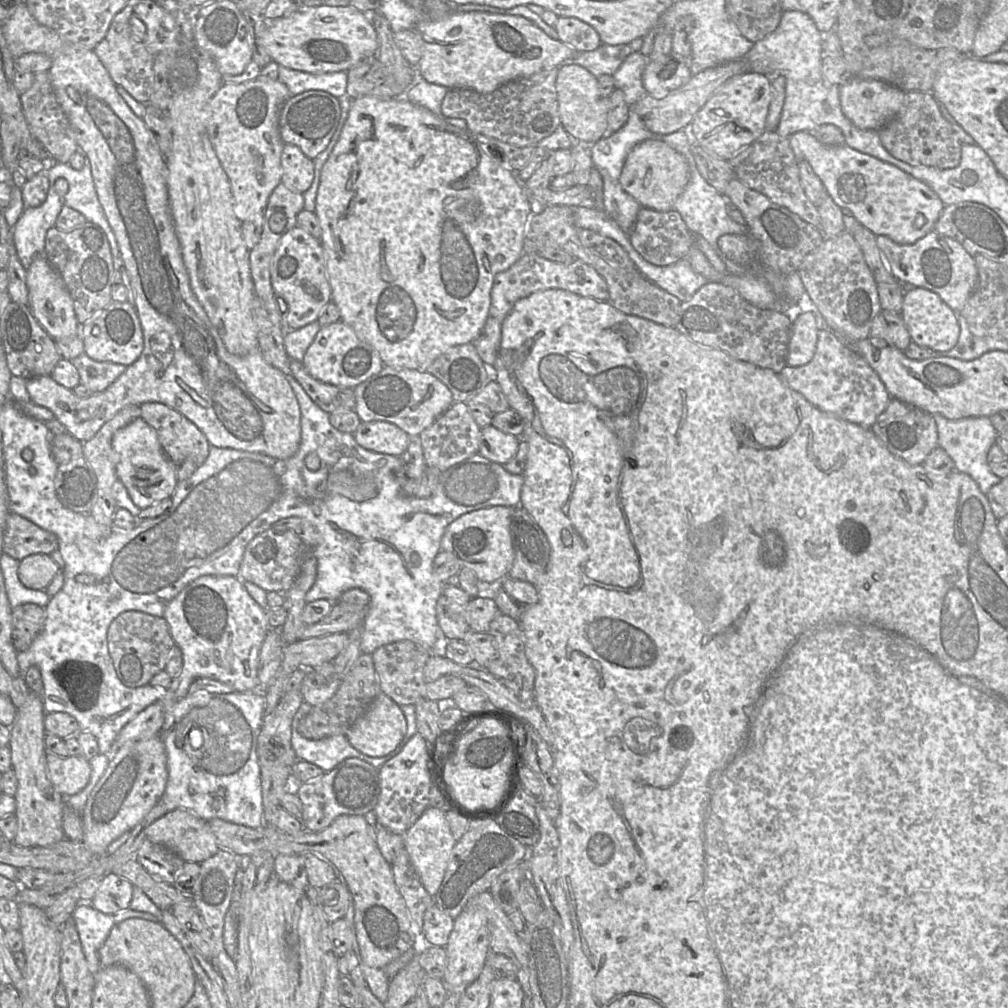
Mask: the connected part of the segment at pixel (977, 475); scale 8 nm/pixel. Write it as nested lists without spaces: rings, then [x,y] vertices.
[[[933,415],[938,431],[938,447],[944,449],[954,462],[954,469],[972,477],[985,494],[1001,481],[989,468],[987,455],[998,436],[990,417],[967,417],[950,420],[942,415]]]

